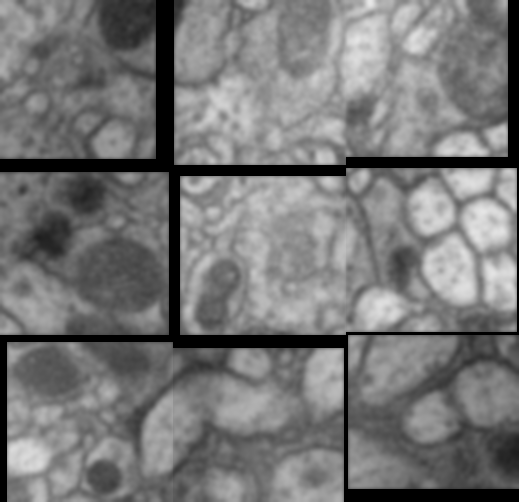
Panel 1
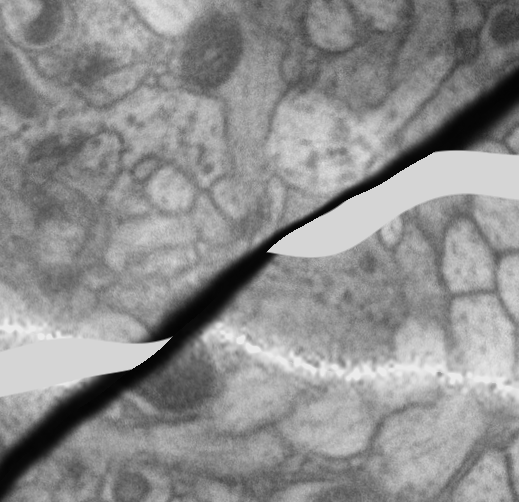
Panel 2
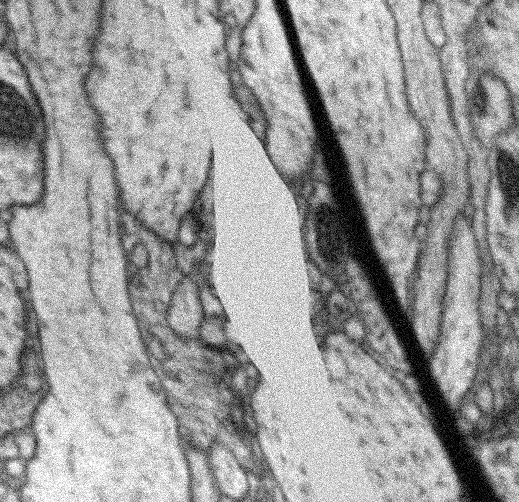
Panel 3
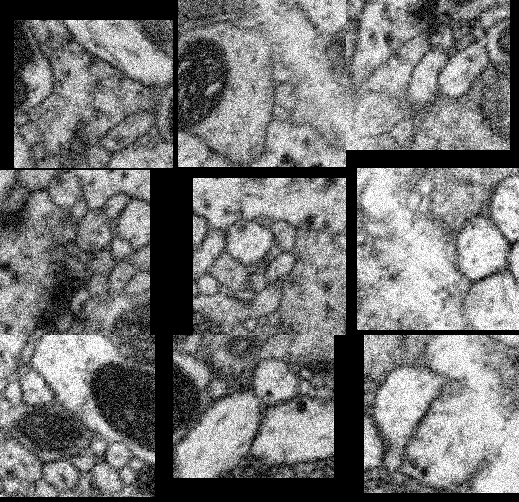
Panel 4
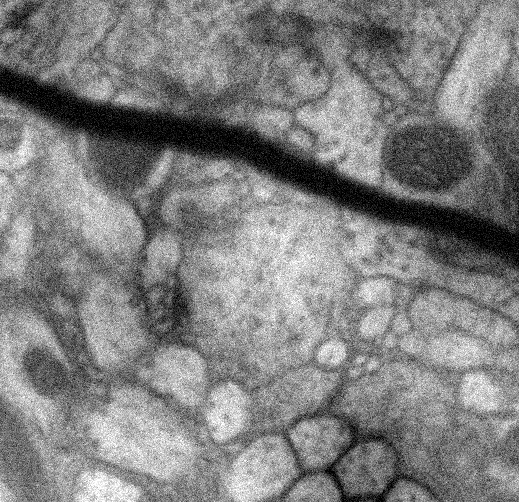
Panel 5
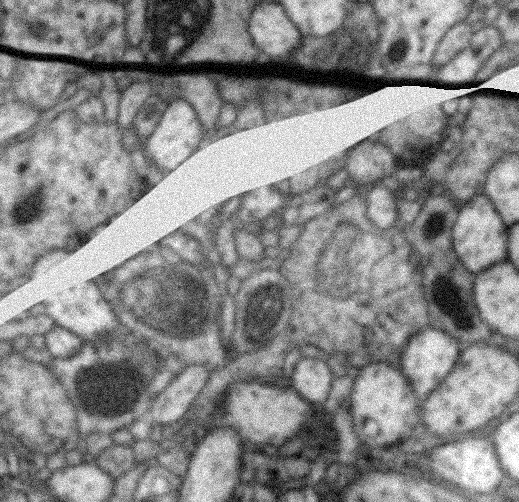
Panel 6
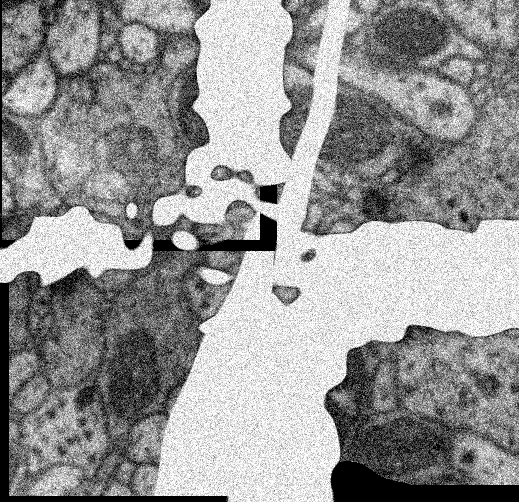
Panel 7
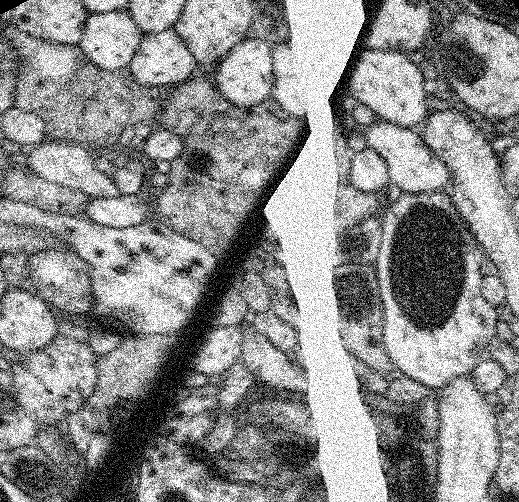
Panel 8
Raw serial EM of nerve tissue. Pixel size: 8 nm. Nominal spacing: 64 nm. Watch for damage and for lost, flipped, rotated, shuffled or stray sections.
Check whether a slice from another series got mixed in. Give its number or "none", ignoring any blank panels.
3

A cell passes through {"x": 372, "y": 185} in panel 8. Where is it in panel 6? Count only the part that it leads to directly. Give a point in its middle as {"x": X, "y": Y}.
{"x": 312, "y": 379}

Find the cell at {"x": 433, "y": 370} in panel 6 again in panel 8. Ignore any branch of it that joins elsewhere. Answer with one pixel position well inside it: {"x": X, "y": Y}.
{"x": 245, "y": 76}

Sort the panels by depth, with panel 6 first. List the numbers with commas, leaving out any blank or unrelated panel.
6, 7, 1, 4, 5, 2, 8

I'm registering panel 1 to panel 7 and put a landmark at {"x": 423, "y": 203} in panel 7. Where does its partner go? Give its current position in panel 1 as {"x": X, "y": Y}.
{"x": 48, "y": 194}

